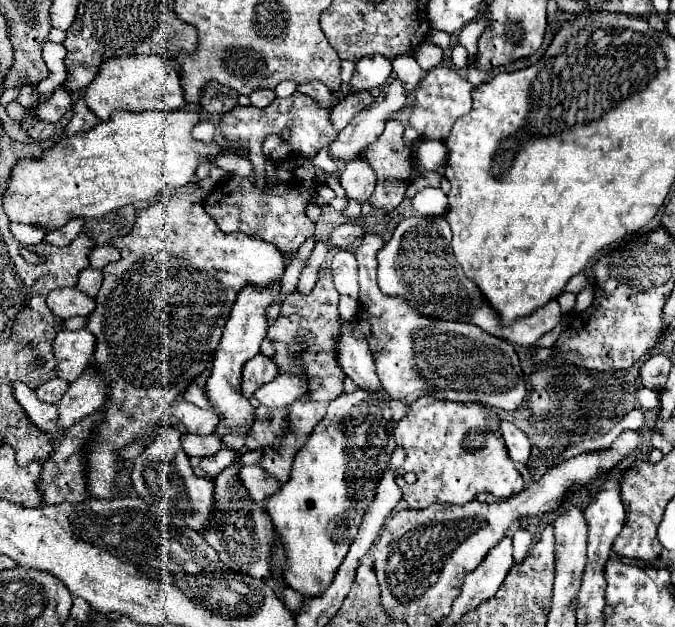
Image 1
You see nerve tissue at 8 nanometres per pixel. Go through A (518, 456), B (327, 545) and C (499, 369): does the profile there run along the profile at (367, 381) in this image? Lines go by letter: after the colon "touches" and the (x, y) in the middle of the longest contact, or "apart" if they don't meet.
A: apart
B: touches (363, 389)
C: touches (369, 351)

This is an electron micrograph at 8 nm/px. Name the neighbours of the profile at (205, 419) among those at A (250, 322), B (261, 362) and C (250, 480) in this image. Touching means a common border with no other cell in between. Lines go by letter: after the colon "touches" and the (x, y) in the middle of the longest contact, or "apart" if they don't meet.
A: touches (218, 421)
B: apart
C: apart

